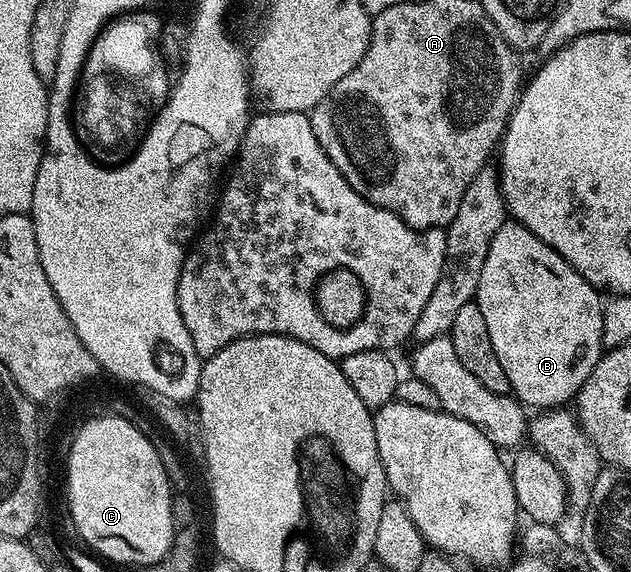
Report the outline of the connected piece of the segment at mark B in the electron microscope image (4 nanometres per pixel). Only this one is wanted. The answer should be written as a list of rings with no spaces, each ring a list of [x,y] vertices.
[[[506,221],[502,225],[502,229],[498,229],[498,233],[494,233],[494,237],[490,241],[490,253],[486,253],[486,265],[482,265],[482,277],[478,277],[478,289],[474,302],[478,305],[478,309],[482,309],[482,317],[486,317],[486,329],[490,333],[490,342],[494,345],[494,353],[498,353],[498,362],[502,364],[502,369],[506,369],[511,394],[528,409],[531,407],[536,407],[532,409],[560,409],[571,404],[605,350],[602,341],[604,303],[601,292],[590,286],[562,256],[554,253],[554,249],[550,249],[550,245],[546,245],[541,239],[534,237],[534,233],[530,233],[530,229],[526,229],[515,221]]]

